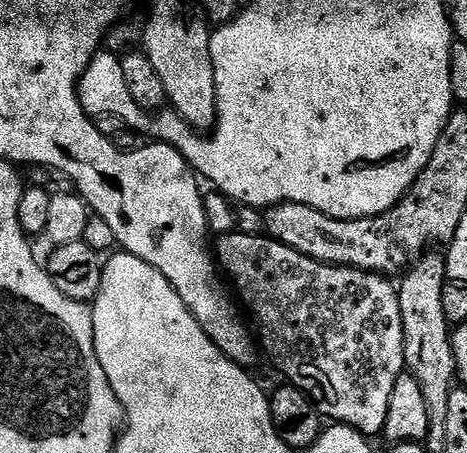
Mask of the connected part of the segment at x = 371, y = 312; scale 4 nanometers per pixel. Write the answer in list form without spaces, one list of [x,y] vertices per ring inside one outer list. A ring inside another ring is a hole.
[[[234,232],[222,234],[216,241],[216,261],[224,277],[233,281],[236,297],[247,314],[249,309],[248,317],[251,322],[253,317],[252,325],[255,330],[257,325],[261,333],[259,346],[264,357],[266,354],[285,373],[284,381],[299,387],[317,405],[322,419],[330,418],[330,423],[350,426],[366,436],[380,435],[387,424],[395,380],[405,370],[403,316],[399,312],[397,286],[389,283],[392,281],[386,275],[323,264],[260,234]]]

